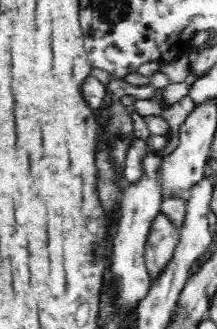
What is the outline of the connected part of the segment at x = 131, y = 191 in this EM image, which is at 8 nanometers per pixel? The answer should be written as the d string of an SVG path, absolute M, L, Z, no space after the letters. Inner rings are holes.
M150 134L145 142L149 151L143 159L143 175L137 183L130 183L122 191L121 205L118 205L120 219L117 220L116 235L112 243L112 271L113 278L117 278L117 302L120 303L121 310L133 310L133 305L141 302L152 287L144 261L145 243L153 219L160 213L160 205L163 201L162 185L159 181L160 163L163 157L159 158L159 152L165 148L168 141L165 135Z

